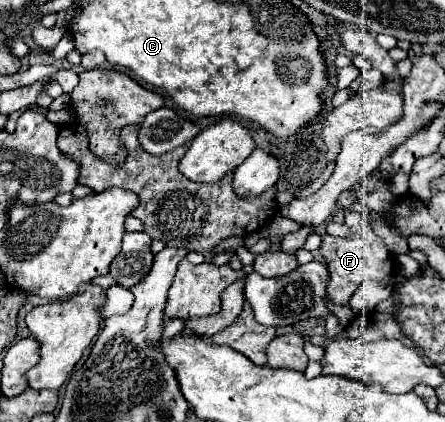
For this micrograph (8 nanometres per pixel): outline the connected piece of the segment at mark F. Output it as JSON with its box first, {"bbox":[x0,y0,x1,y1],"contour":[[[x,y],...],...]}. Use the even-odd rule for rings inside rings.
{"bbox":[319,233,393,305],"contour":[[[355,233],[349,239],[339,239],[331,235],[323,235],[323,241],[319,245],[319,253],[323,255],[327,269],[331,273],[331,281],[327,285],[327,293],[333,299],[333,303],[349,305],[349,299],[355,295],[359,285],[369,279],[383,279],[393,273],[393,255],[383,245],[383,241],[375,235],[361,235]]]}

